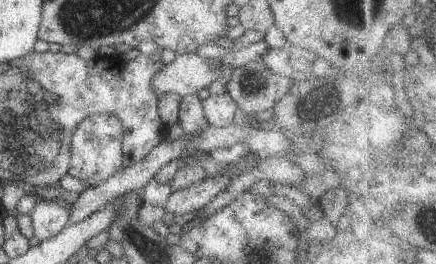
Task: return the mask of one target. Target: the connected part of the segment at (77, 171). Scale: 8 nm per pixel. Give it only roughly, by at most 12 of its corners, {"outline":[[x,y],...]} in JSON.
{"outline":[[116,116],[86,118],[71,137],[68,174],[89,186],[123,167]]}

